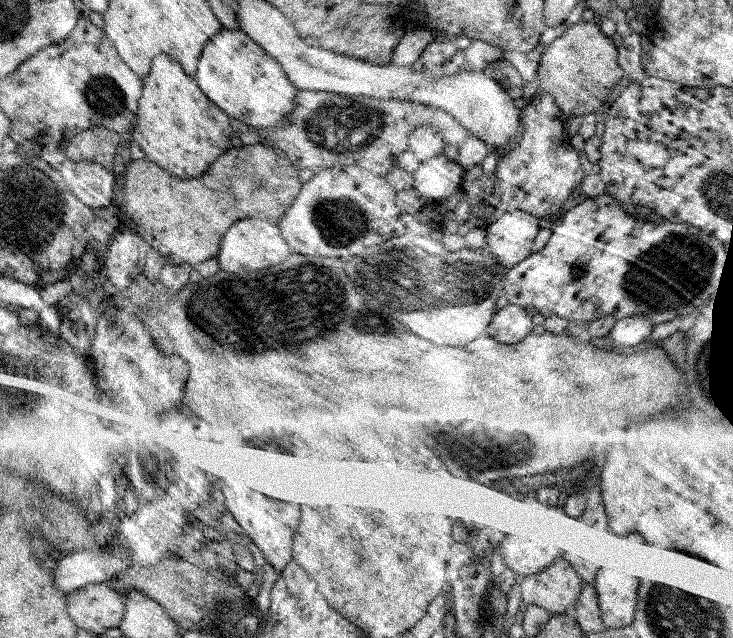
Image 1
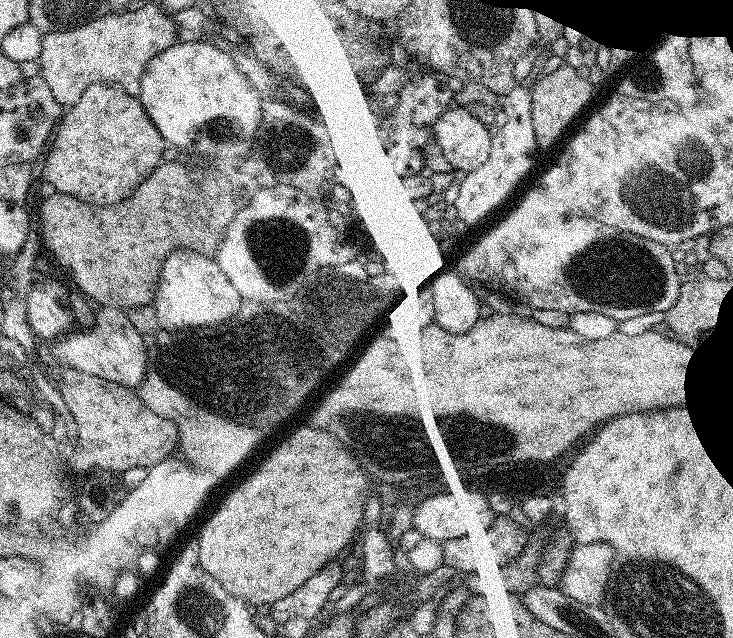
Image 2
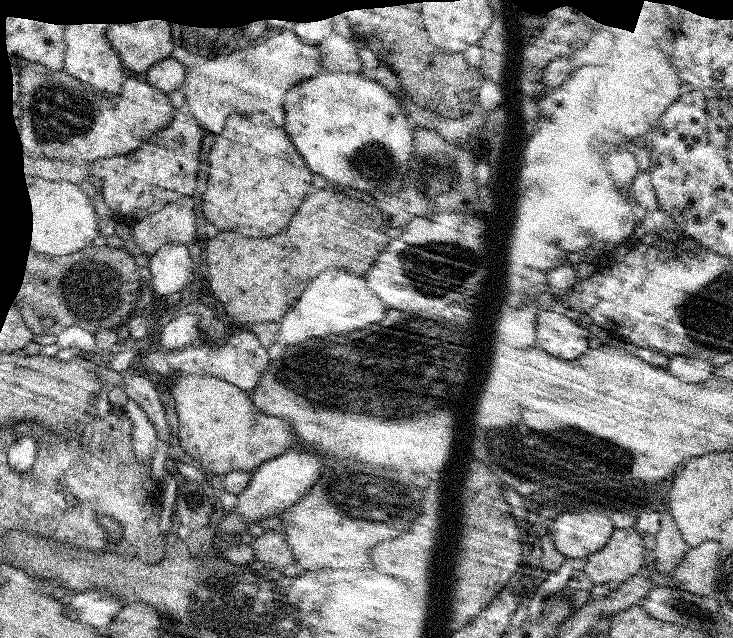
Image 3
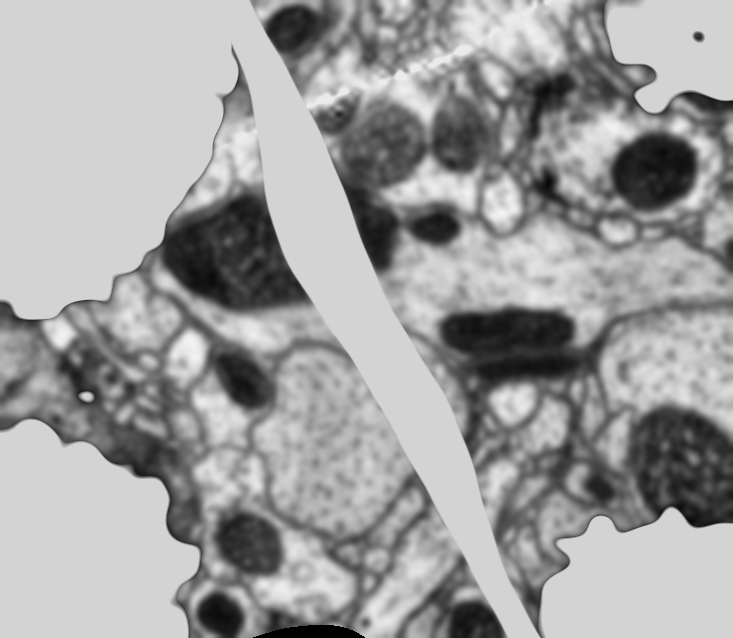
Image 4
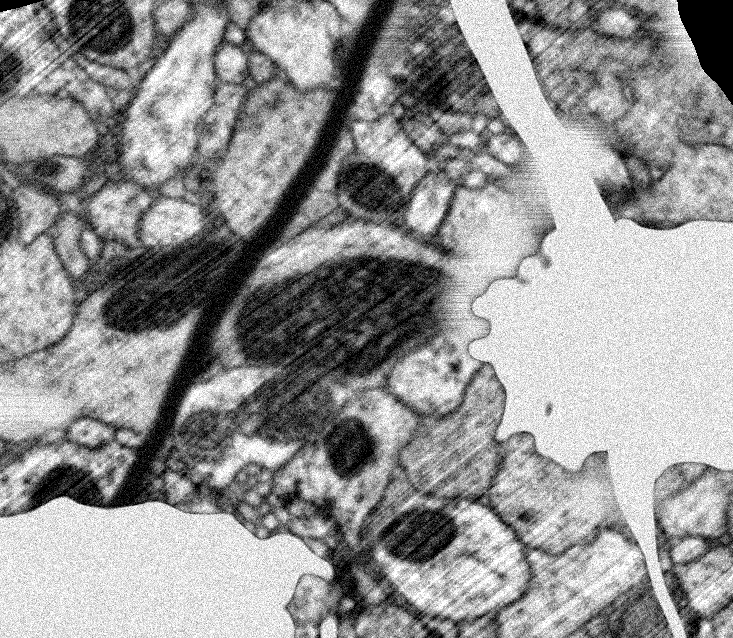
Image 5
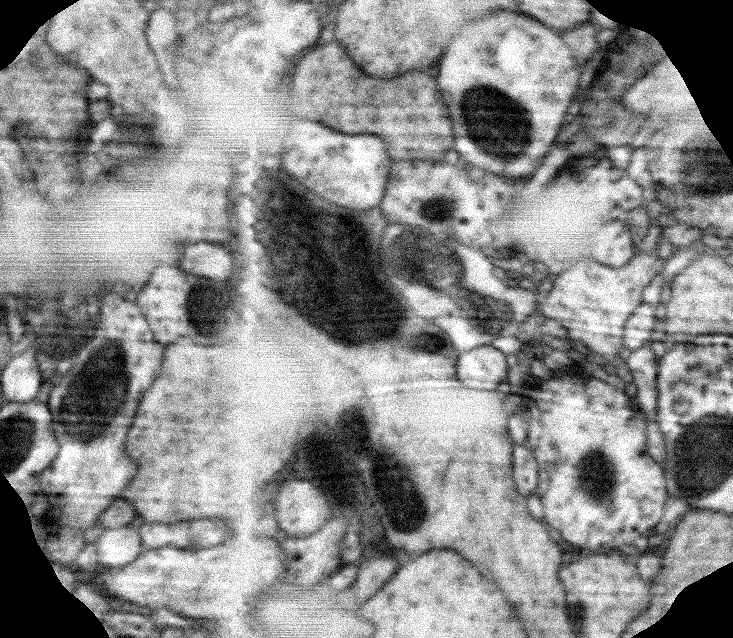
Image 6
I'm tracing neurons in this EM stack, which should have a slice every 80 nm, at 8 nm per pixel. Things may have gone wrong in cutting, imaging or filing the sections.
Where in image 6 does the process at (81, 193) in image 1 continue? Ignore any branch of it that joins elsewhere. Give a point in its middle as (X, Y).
(290, 29)

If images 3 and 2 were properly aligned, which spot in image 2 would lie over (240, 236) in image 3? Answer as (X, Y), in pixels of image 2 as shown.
(79, 201)

